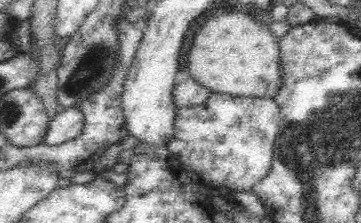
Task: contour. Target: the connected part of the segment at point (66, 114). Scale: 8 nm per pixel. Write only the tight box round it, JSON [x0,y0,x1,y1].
[47,106,84,145]

